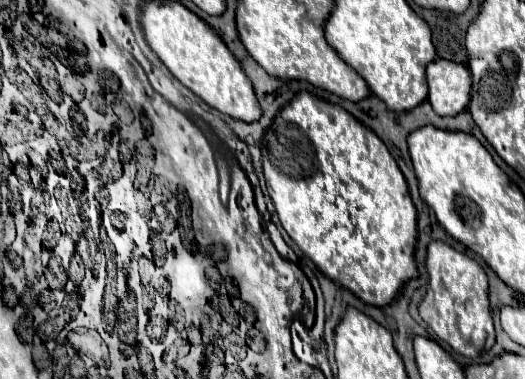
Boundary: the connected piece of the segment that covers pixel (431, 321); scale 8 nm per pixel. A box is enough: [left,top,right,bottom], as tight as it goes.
[420,241,494,359]

